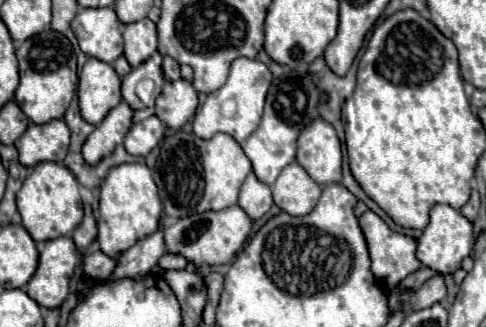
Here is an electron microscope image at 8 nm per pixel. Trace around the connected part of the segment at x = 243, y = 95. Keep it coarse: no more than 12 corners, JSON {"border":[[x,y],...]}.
{"border":[[239,57],[193,117],[193,133],[243,143],[259,125],[271,71]]}

